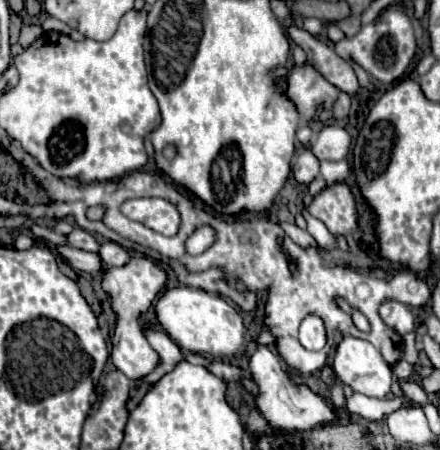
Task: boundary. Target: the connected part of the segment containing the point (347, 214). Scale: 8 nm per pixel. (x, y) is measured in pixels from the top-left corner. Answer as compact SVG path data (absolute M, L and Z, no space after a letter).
M335 183L325 187L317 197L313 197L307 211L313 217L321 219L335 239L347 237L359 227L357 203L347 183Z

